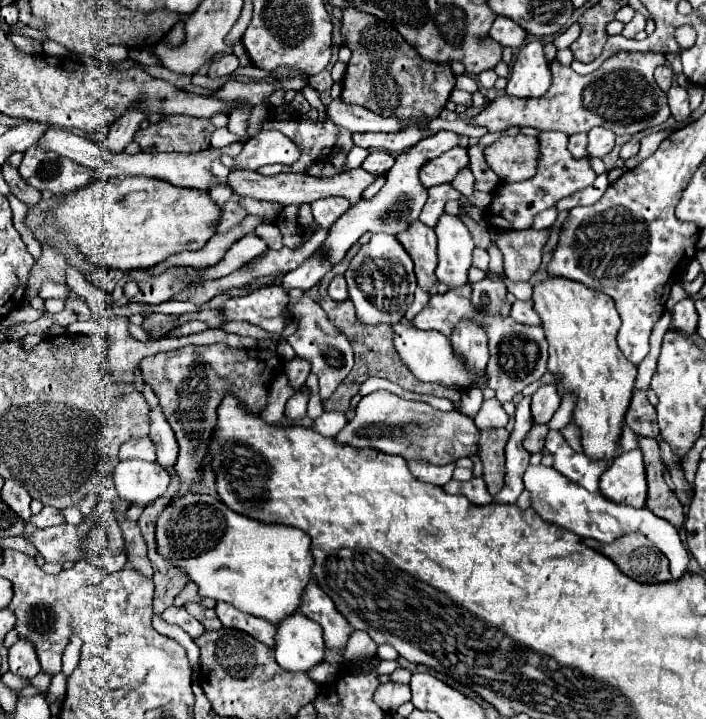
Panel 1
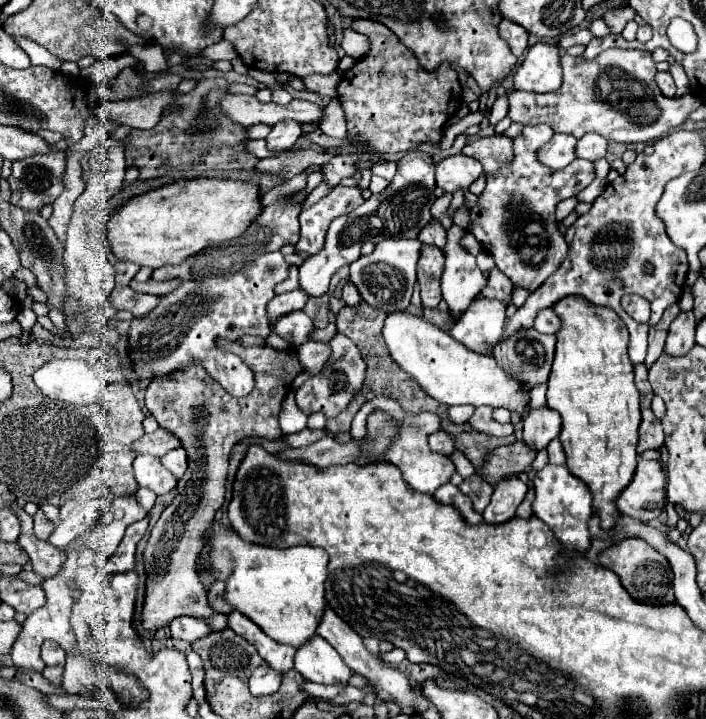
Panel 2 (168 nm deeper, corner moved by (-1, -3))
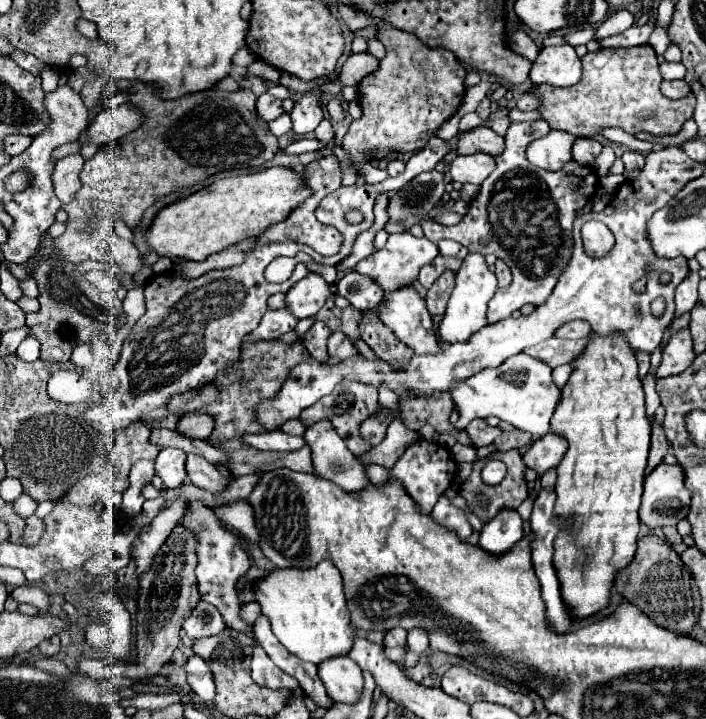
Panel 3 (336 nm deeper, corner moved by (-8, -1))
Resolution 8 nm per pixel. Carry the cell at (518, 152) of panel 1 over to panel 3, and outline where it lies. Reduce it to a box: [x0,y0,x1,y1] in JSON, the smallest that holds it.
[458,128,504,158]

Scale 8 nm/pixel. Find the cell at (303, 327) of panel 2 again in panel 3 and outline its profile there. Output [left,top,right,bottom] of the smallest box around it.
[302,320,330,362]

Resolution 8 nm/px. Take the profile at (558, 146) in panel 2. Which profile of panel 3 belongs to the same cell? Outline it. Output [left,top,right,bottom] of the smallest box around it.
[526,130,576,170]

